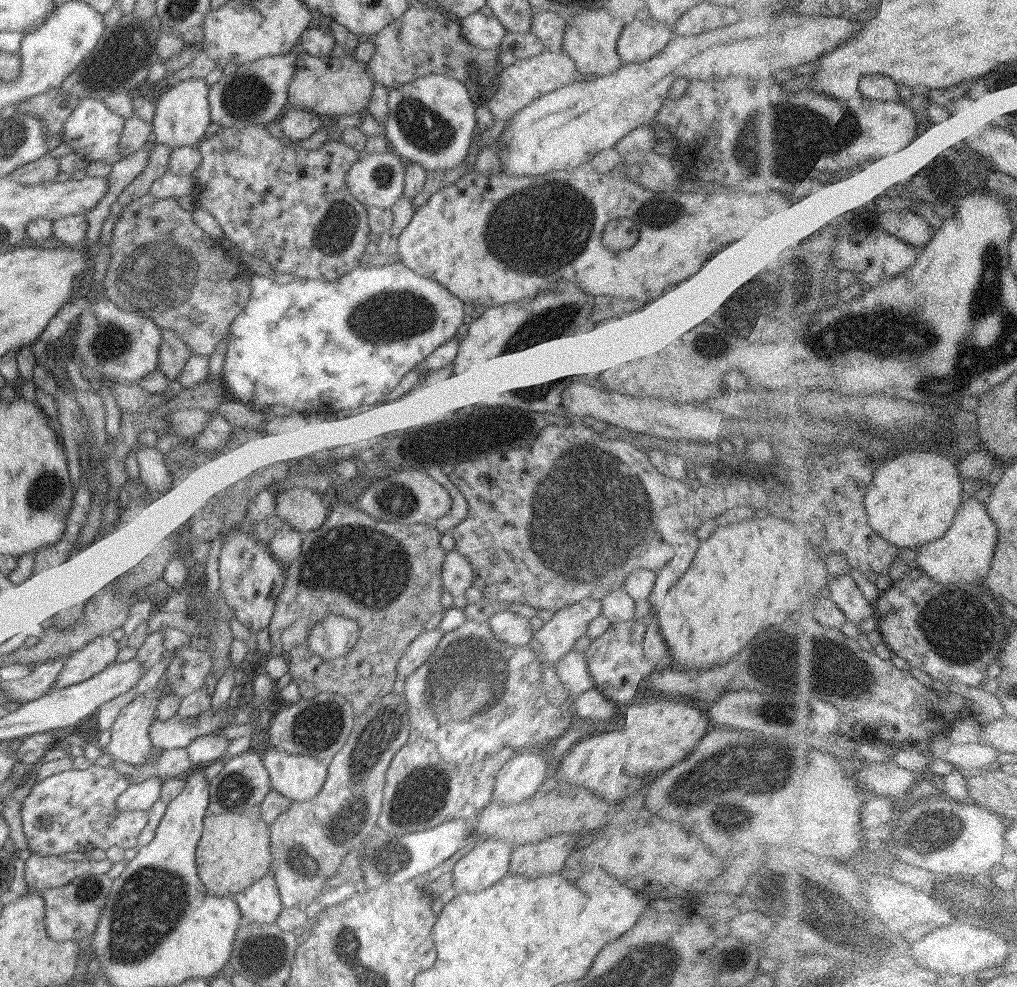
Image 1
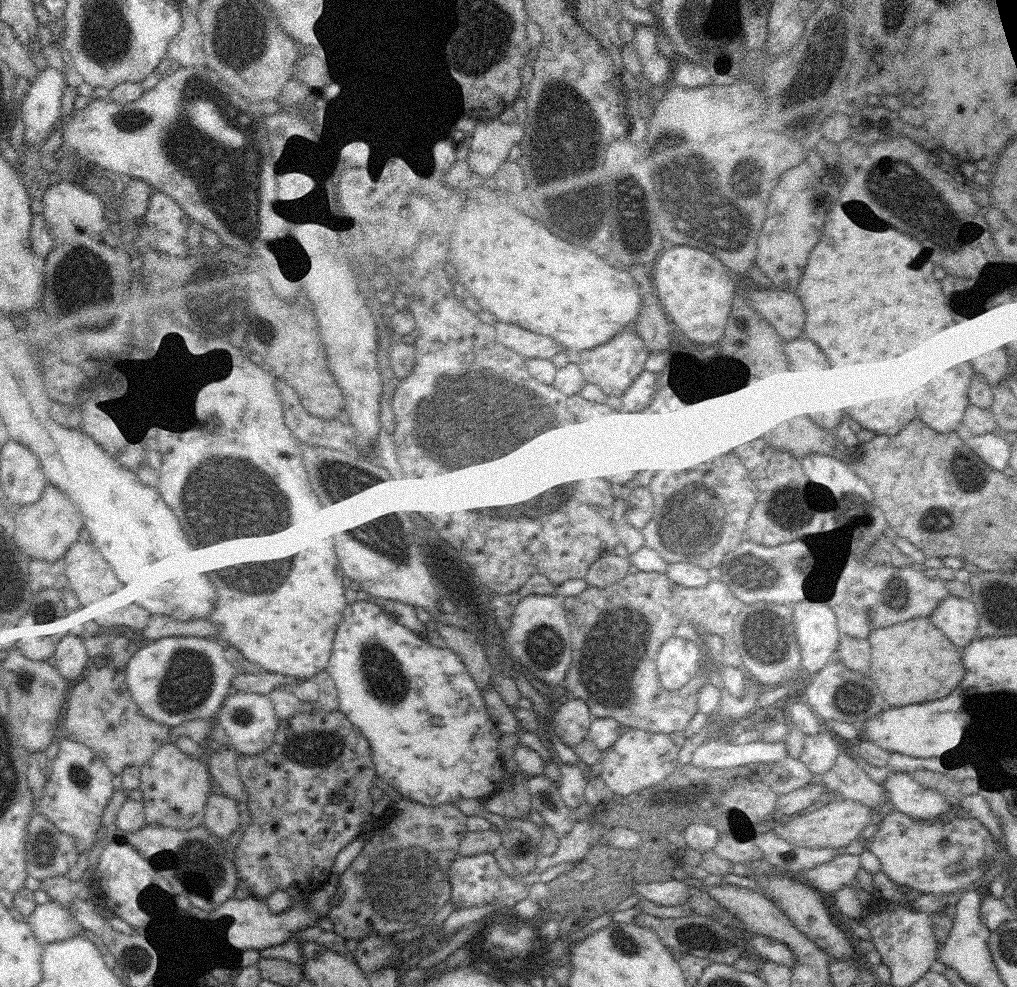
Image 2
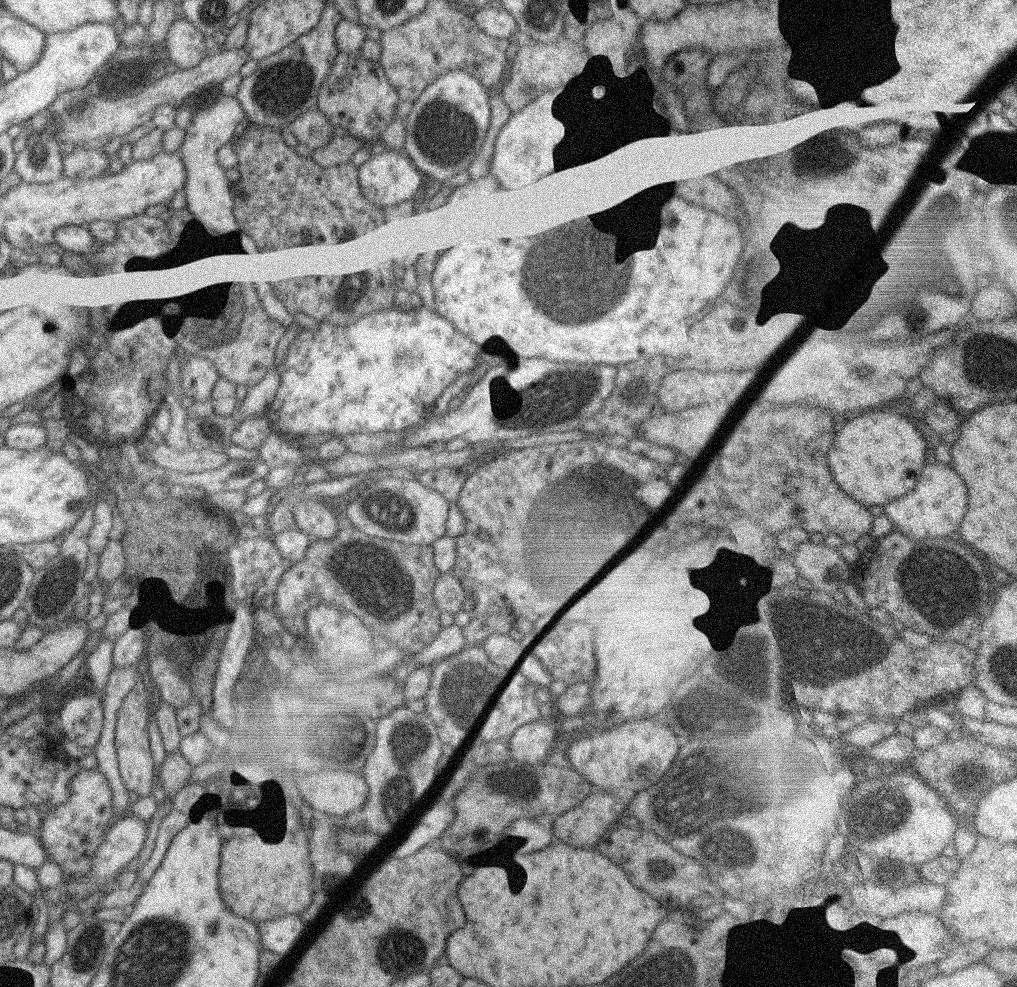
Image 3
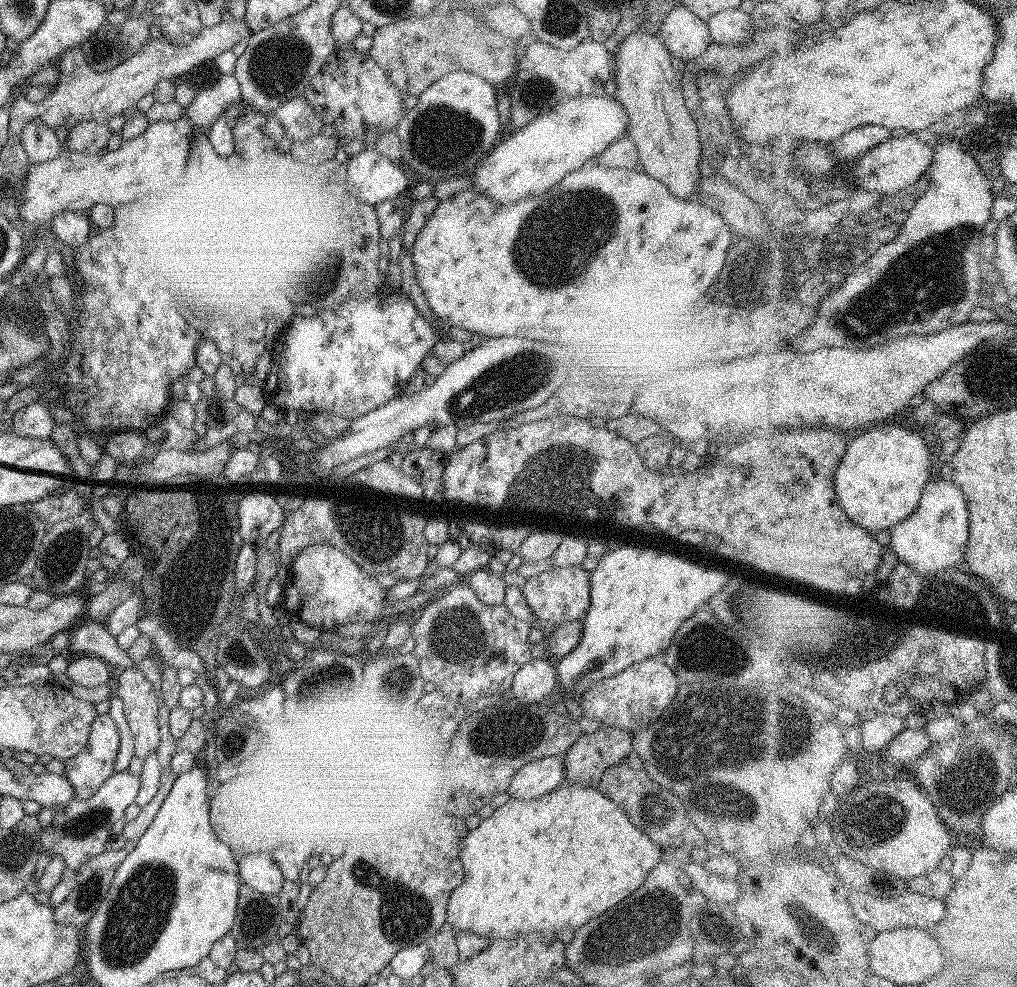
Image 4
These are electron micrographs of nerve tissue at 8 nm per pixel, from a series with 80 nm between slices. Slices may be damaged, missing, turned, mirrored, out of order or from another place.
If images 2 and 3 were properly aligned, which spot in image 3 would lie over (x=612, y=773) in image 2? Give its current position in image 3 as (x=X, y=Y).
(x=247, y=542)

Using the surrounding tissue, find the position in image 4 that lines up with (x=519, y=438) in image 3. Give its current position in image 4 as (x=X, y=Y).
(x=486, y=424)

